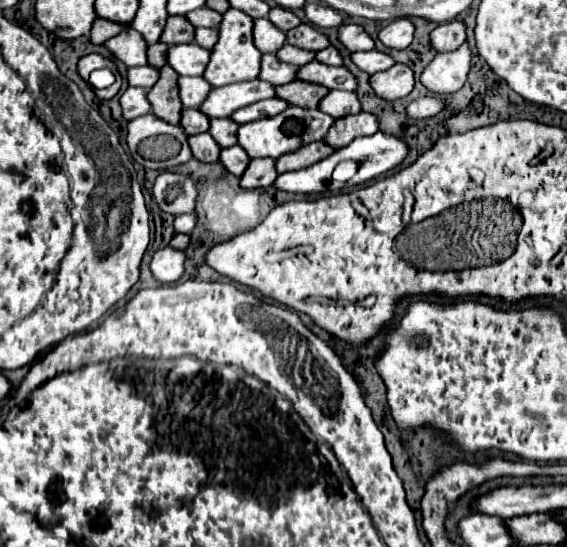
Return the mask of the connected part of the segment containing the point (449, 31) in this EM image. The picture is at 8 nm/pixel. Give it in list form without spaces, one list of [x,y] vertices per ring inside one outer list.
[[[452,20],[448,24],[440,24],[430,32],[430,42],[436,52],[454,52],[466,40],[466,28],[460,20]]]

